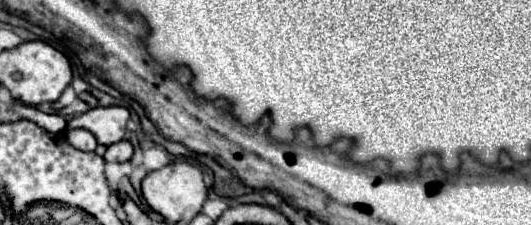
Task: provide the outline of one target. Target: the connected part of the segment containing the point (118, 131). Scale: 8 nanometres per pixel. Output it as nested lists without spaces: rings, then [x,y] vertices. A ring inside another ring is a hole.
[[[95,107],[67,121],[67,129],[87,129],[97,143],[113,145],[123,139],[127,131],[129,111],[125,107]]]

